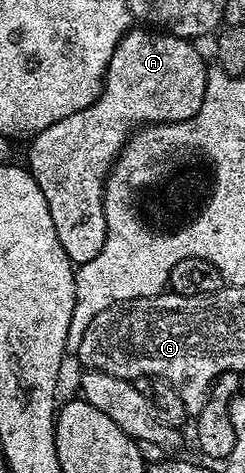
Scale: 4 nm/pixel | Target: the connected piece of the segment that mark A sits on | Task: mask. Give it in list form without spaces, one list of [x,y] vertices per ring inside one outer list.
[[[155,29],[135,30],[128,30],[127,34],[123,36],[123,40],[113,49],[113,57],[107,66],[107,75],[103,78],[103,89],[99,93],[99,98],[85,109],[81,109],[77,113],[73,113],[53,125],[49,125],[44,131],[38,132],[32,138],[35,140],[32,141],[31,148],[27,151],[25,166],[37,181],[41,193],[45,193],[45,205],[49,205],[49,217],[53,217],[53,225],[57,229],[57,237],[61,241],[65,253],[70,255],[72,260],[78,261],[79,263],[88,263],[90,259],[97,257],[97,253],[101,253],[101,245],[105,245],[108,227],[105,225],[105,213],[103,212],[103,187],[107,184],[108,173],[113,170],[116,159],[118,159],[119,154],[126,148],[133,132],[144,125],[162,125],[164,123],[180,124],[187,122],[189,117],[193,117],[197,113],[197,109],[201,109],[203,98],[207,92],[207,72],[209,70],[209,64],[203,60],[202,53],[195,48],[198,46],[192,40],[178,39],[175,35],[160,33]]]

